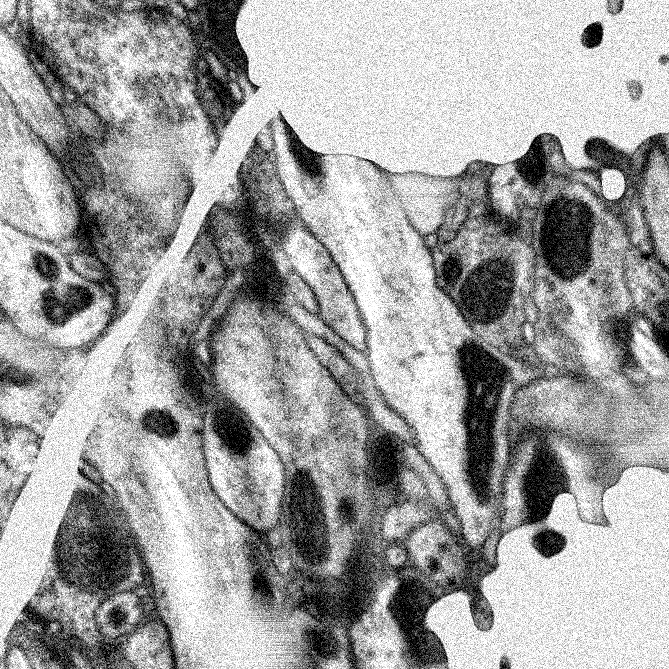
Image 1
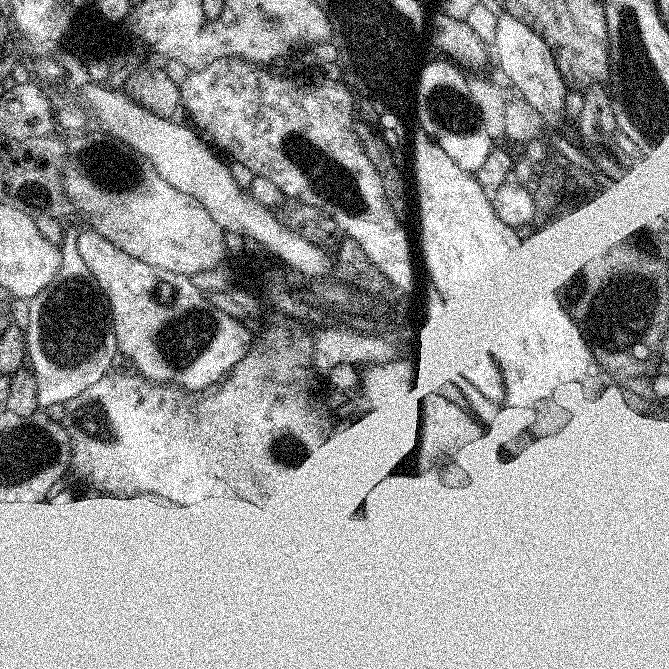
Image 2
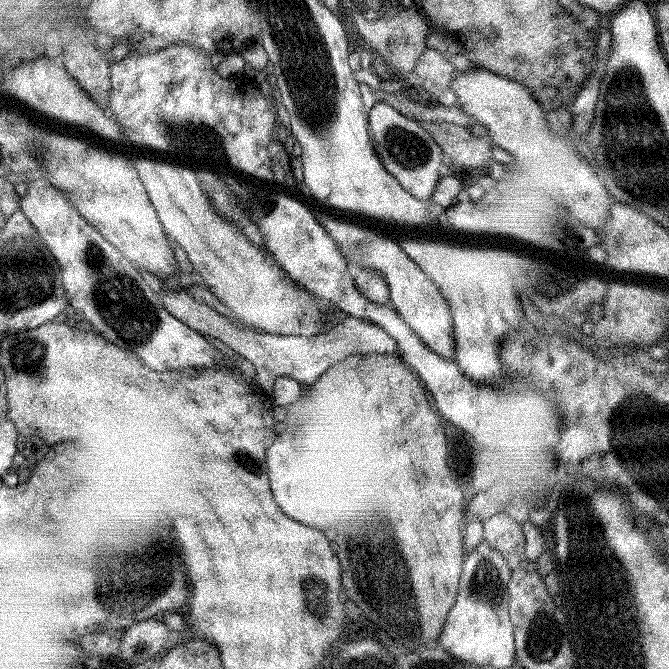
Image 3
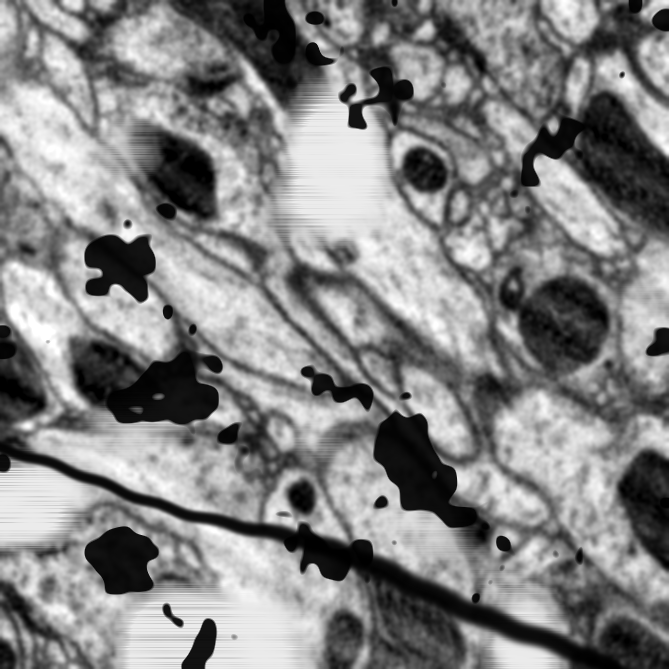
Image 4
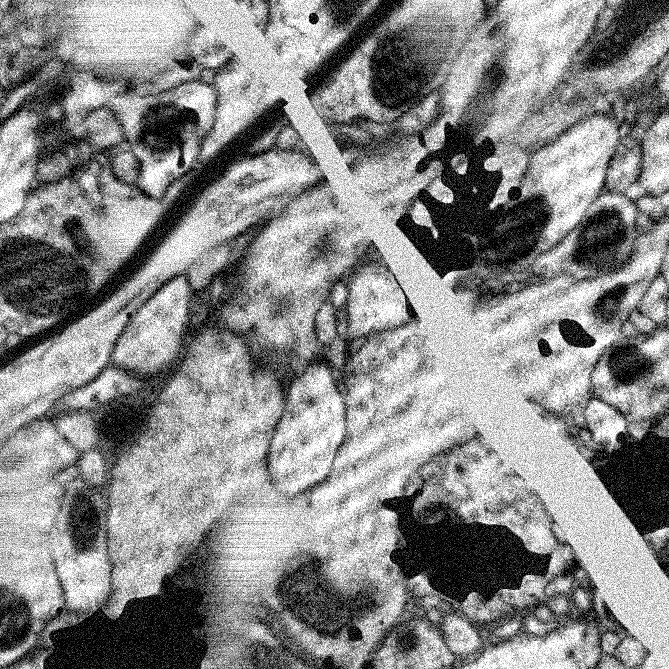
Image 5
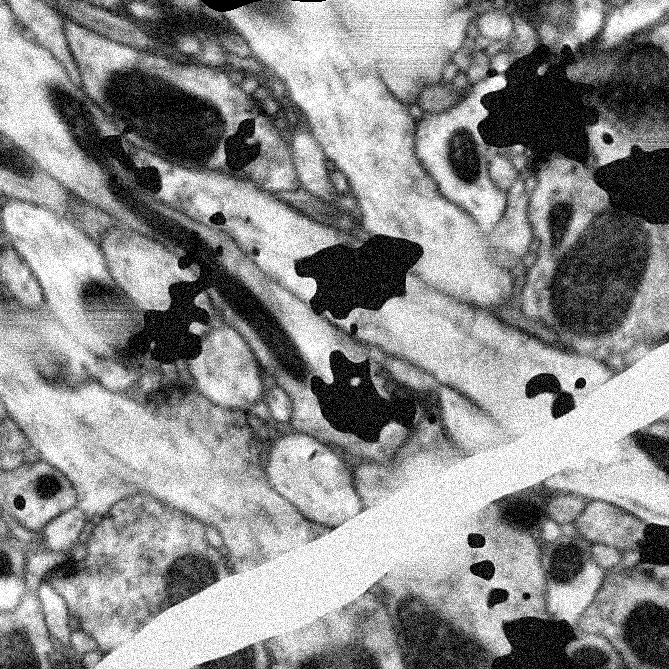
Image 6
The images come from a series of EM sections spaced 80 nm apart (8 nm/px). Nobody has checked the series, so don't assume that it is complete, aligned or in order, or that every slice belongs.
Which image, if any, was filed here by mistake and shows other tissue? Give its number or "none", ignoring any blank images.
none

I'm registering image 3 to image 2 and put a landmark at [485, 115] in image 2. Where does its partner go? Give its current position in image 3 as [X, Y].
[437, 150]

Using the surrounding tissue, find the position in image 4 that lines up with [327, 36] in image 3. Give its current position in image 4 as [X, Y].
[337, 71]

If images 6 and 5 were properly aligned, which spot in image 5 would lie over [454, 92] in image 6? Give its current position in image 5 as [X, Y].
[149, 77]

